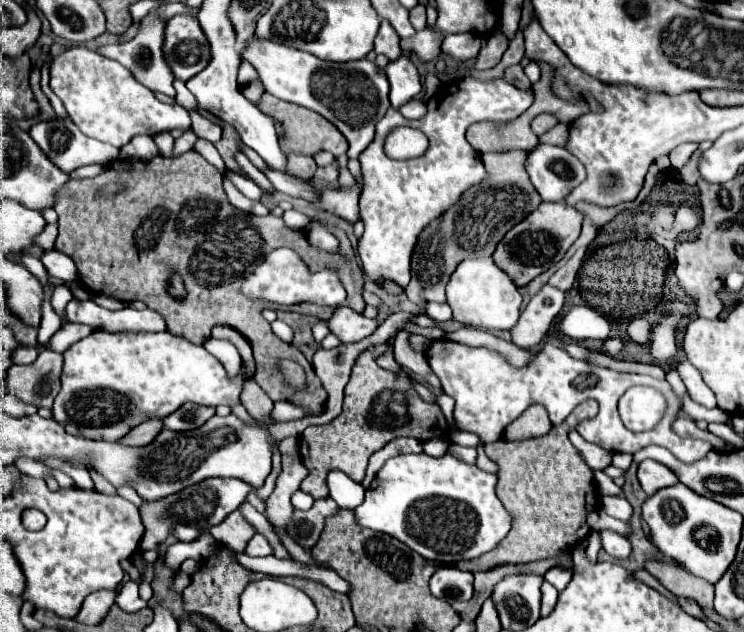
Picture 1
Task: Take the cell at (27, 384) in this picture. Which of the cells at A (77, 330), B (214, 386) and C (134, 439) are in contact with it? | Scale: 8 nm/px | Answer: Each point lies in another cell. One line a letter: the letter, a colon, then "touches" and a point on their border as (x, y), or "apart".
A: touches (53, 350)
B: touches (60, 380)
C: apart

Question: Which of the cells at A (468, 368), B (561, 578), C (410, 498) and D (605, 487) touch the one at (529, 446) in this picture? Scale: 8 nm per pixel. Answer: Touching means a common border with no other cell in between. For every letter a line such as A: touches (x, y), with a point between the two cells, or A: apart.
A: touches (576, 407)
B: touches (563, 567)
C: touches (508, 513)
D: touches (594, 483)

